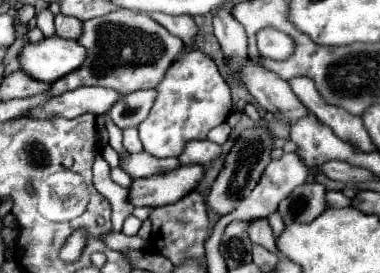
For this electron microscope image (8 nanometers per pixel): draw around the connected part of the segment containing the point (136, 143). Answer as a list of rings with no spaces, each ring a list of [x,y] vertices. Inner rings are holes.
[[[126,128],[124,130],[124,148],[128,152],[142,152],[142,142],[138,138],[138,130],[136,128]]]

